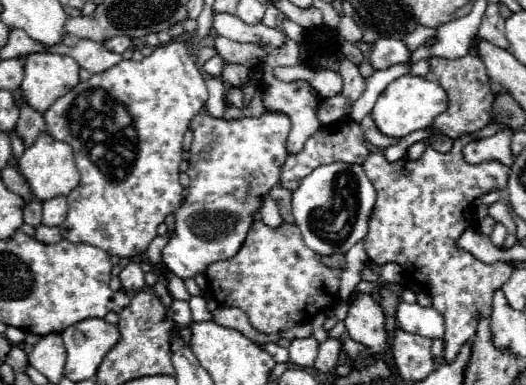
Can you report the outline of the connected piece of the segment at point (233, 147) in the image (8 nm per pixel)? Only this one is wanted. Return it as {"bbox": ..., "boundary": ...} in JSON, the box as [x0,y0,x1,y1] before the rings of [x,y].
{"bbox":[162,105,292,279],"boundary":[[[202,105],[198,115],[190,121],[190,129],[194,135],[192,149],[190,149],[190,187],[188,195],[182,203],[182,207],[174,213],[176,215],[176,227],[174,237],[170,237],[168,245],[162,249],[162,263],[180,279],[194,279],[196,275],[204,273],[212,263],[230,259],[238,253],[242,243],[246,241],[246,235],[254,223],[256,213],[262,209],[264,195],[280,183],[282,167],[288,159],[288,133],[292,129],[292,123],[286,113],[266,111],[260,117],[242,117],[242,119],[224,119],[224,117],[212,117]]]}

